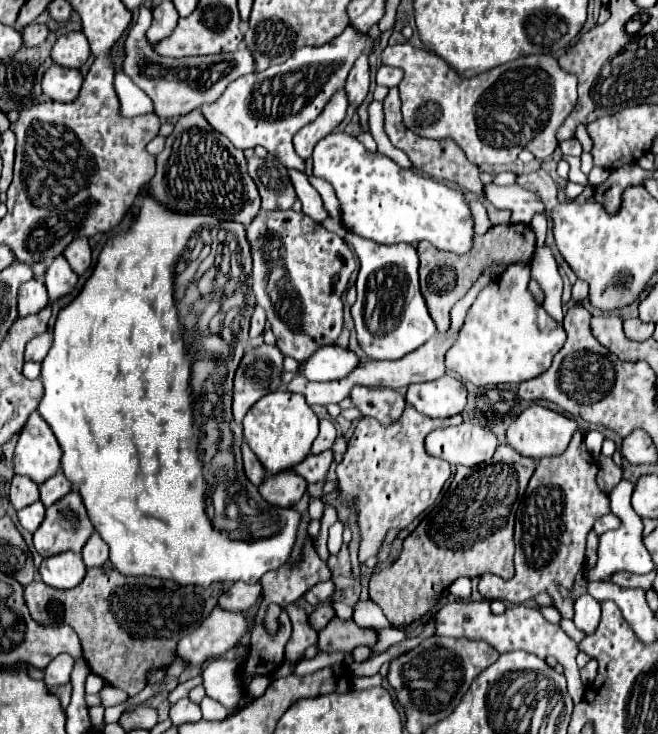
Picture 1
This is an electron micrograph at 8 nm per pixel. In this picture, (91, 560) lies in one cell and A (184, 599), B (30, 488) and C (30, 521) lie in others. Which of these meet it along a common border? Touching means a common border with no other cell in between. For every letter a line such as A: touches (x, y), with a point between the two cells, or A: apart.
A: touches (95, 566)
B: apart
C: apart

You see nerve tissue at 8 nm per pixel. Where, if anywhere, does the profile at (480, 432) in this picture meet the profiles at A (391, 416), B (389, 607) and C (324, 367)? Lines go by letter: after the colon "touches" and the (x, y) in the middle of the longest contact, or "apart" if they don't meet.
A: apart
B: touches (481, 462)
C: apart

